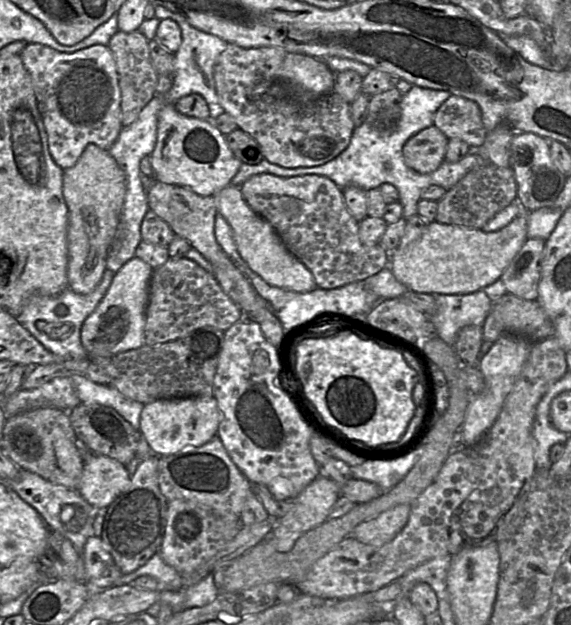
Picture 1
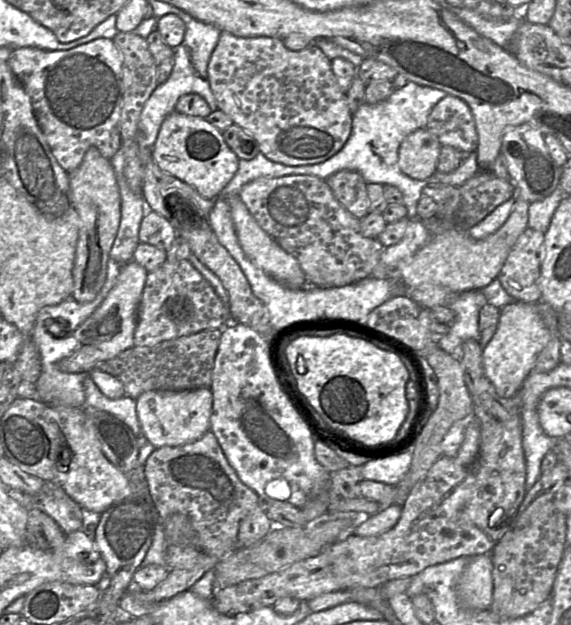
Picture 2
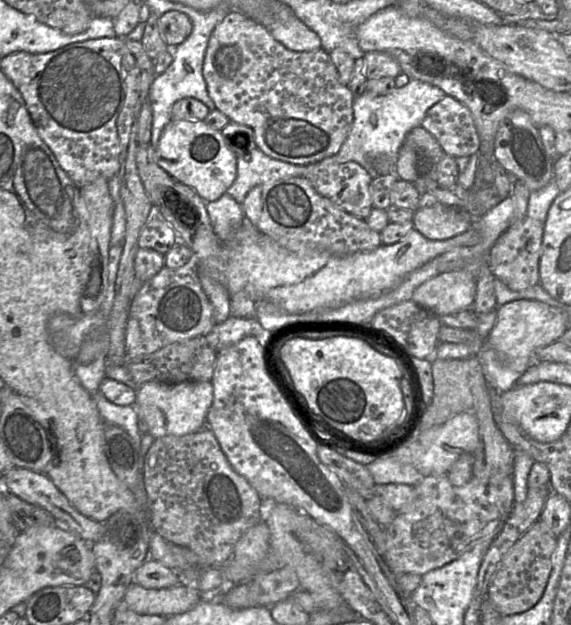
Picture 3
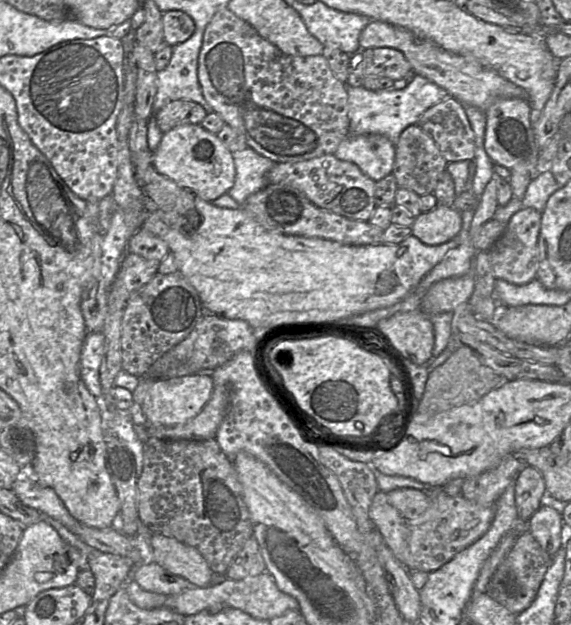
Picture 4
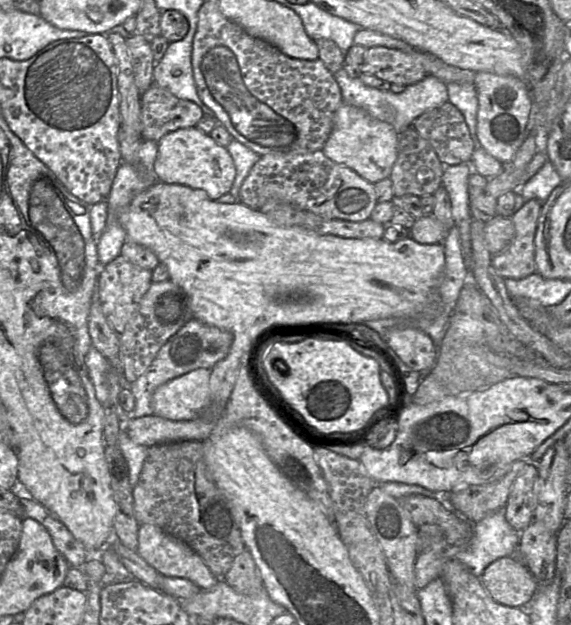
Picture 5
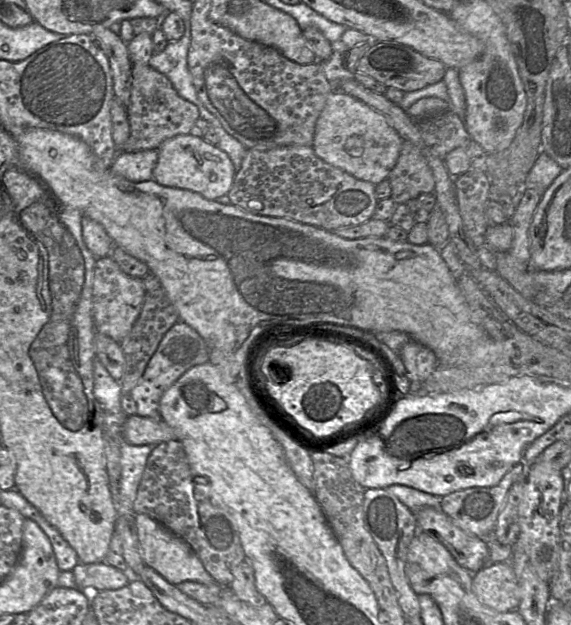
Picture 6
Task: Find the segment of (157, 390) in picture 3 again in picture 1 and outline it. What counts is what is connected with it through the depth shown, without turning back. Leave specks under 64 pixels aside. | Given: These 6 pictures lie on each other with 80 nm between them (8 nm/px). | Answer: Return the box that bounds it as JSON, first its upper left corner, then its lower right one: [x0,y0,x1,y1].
[140,396,220,456]

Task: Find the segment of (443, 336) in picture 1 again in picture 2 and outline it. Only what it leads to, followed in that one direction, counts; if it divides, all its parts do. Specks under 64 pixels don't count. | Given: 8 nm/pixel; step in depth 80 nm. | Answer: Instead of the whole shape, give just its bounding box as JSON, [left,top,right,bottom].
[438,290,487,358]

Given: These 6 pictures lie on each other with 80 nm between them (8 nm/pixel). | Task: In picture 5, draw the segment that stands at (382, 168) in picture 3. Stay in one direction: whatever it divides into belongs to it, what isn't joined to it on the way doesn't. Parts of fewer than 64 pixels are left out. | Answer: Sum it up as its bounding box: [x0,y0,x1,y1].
[333,68,448,133]

